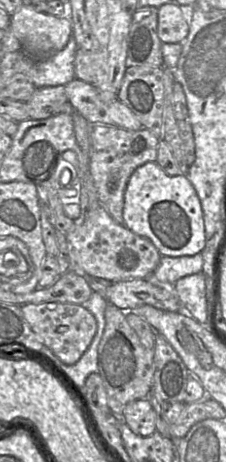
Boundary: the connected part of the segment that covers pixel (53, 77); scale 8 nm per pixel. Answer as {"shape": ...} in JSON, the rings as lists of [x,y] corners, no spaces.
{"shape":[[[73,34],[67,45],[50,58],[36,62],[29,70],[29,80],[36,88],[65,86],[75,78],[77,45]]]}

